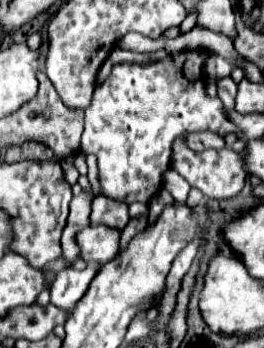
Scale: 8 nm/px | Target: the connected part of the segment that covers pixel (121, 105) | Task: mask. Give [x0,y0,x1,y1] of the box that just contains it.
[82,49,242,205]

